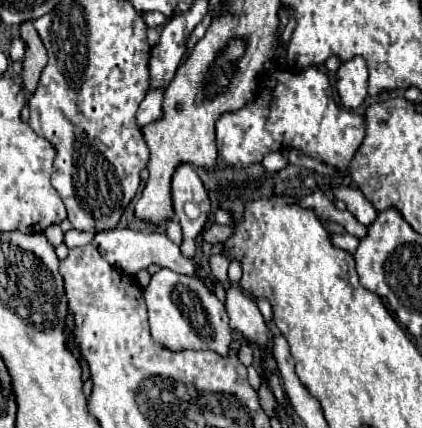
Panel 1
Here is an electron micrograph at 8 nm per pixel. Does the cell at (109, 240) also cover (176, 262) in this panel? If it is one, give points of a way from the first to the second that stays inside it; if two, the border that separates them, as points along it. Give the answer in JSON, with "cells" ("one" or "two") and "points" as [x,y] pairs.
{"cells":"one","points":[[119,235],[158,250]]}

